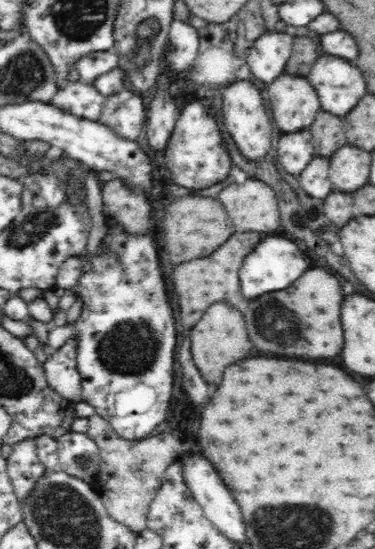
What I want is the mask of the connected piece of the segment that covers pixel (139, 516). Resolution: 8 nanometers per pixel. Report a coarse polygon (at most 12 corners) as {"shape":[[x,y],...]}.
{"shape":[[98,414],[91,486],[107,513],[146,530],[166,469],[185,451],[161,432],[129,441]]}

